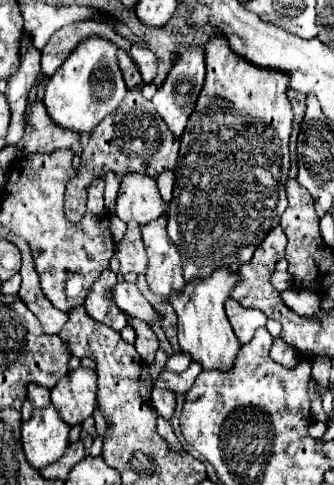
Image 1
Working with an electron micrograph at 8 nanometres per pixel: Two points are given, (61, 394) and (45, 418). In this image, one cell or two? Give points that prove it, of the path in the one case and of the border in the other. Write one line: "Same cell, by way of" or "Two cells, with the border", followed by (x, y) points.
Two cells, with the border (51, 404), (53, 404), (54, 407), (56, 407), (57, 412), (61, 415), (61, 418), (64, 419), (64, 421), (68, 423), (69, 426), (71, 426)

